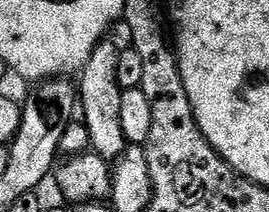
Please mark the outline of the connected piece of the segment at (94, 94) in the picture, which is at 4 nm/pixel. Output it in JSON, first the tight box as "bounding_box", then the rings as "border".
{"bounding_box":[79,43,127,162],"border":[[[109,43],[98,44],[85,67],[80,69],[79,116],[87,128],[89,148],[96,156],[101,156],[112,162],[119,158],[119,154],[123,154],[127,141],[123,134],[123,125],[119,119],[119,98],[123,90],[119,86],[119,78],[115,78],[115,65],[119,63],[117,57],[119,48],[118,45]]]}

